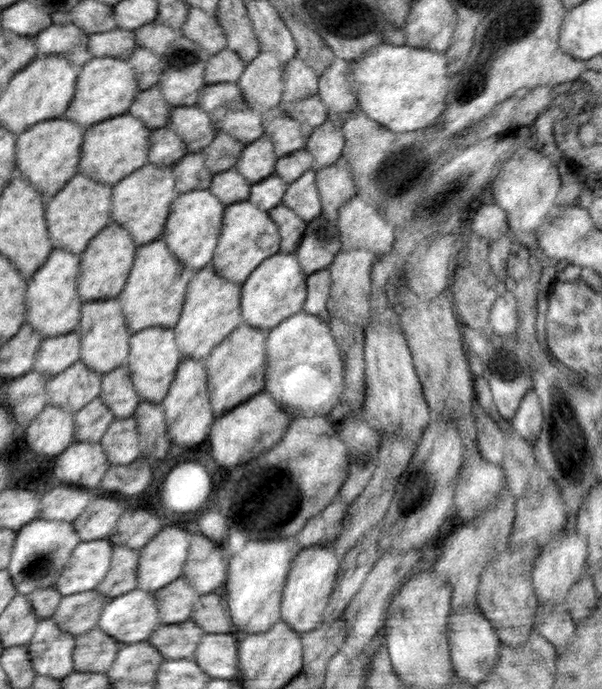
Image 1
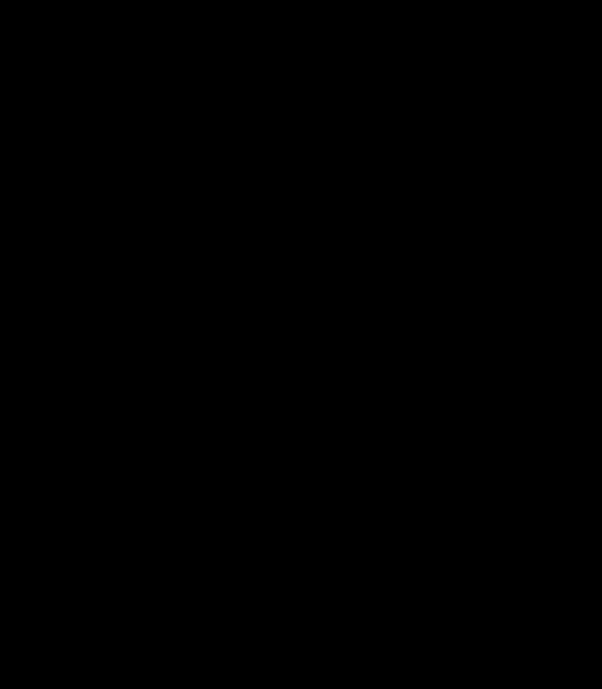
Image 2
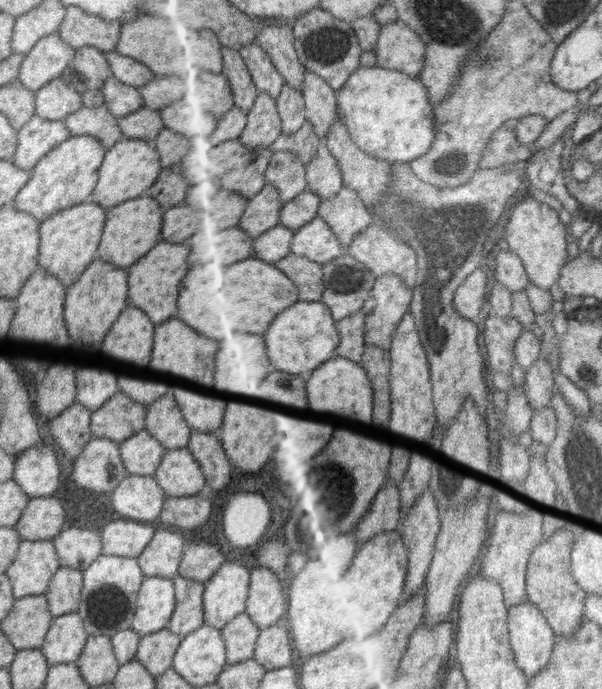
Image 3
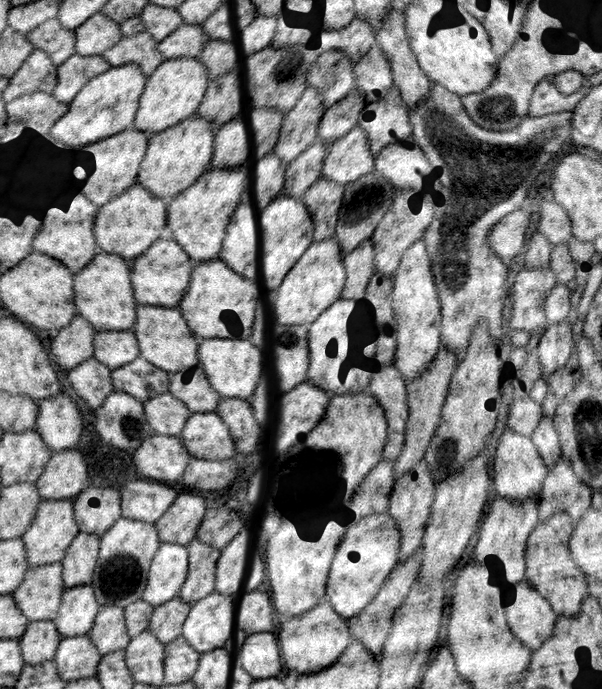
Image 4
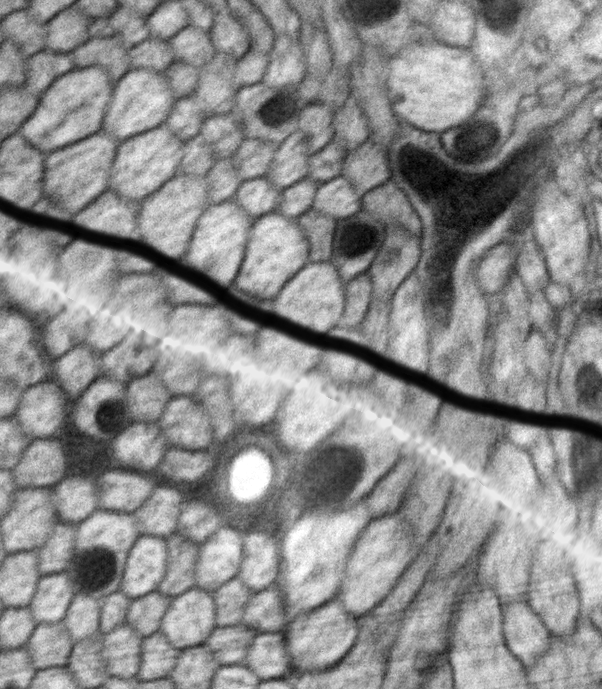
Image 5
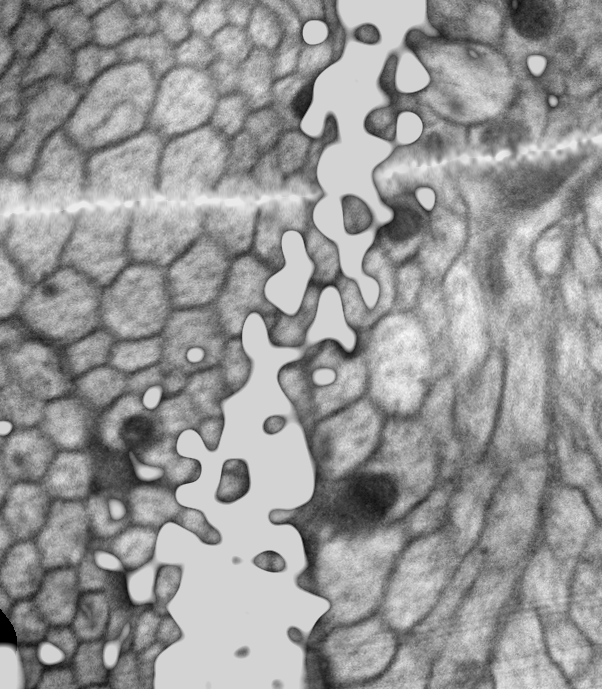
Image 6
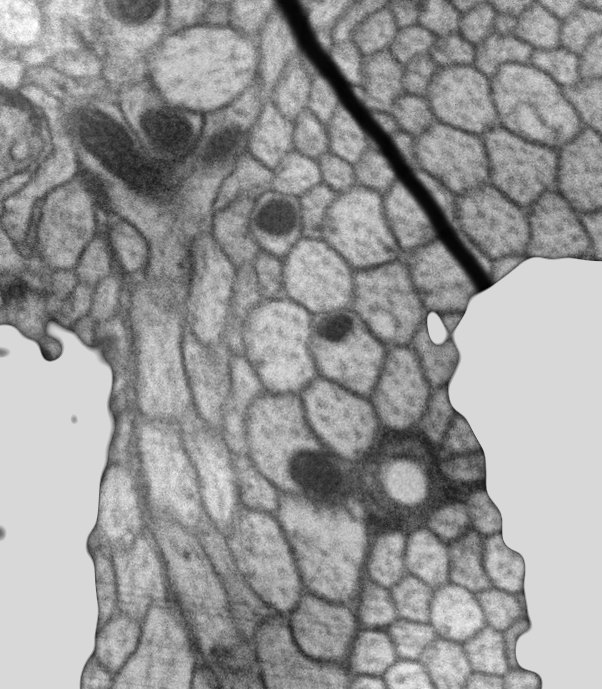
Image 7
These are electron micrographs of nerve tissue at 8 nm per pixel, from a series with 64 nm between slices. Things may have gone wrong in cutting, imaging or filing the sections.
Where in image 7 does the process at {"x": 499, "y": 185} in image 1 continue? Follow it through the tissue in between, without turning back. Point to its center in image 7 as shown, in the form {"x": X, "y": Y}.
{"x": 67, "y": 225}

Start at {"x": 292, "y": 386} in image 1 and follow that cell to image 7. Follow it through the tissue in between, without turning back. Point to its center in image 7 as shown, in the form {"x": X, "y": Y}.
{"x": 276, "y": 332}

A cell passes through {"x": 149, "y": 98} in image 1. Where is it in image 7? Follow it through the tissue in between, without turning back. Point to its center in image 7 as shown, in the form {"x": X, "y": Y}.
{"x": 409, "y": 112}

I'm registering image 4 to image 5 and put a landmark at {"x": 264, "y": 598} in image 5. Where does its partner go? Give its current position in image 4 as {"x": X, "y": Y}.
{"x": 257, "y": 598}

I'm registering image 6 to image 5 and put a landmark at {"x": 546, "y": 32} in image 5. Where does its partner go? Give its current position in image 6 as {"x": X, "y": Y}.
{"x": 573, "y": 36}

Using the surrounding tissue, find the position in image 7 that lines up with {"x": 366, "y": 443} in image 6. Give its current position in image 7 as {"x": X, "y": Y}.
{"x": 322, "y": 422}

